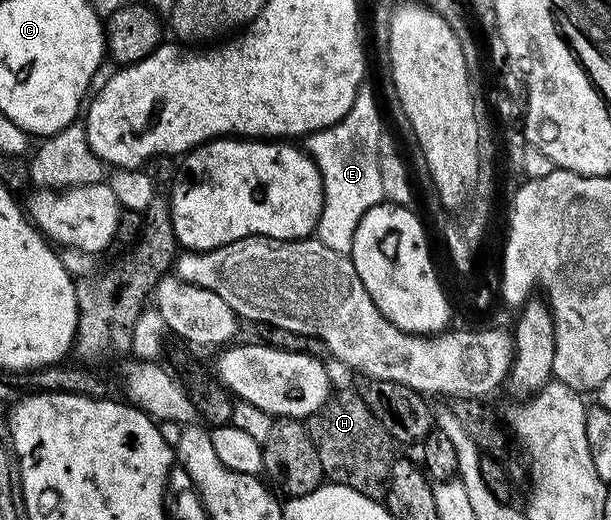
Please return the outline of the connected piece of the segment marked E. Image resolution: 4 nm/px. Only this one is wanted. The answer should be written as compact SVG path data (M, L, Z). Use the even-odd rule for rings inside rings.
M365 84L360 87L358 96L354 96L354 104L338 124L330 128L322 128L318 132L303 139L303 149L314 160L318 172L322 176L324 189L324 207L316 225L314 236L326 248L339 254L351 255L354 248L354 232L358 232L358 224L362 216L370 208L385 201L382 192L382 172L378 172L378 156L380 155L380 110L376 107L376 94Z

